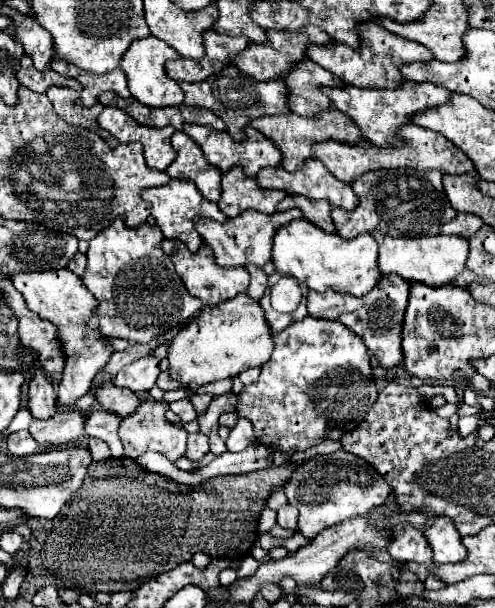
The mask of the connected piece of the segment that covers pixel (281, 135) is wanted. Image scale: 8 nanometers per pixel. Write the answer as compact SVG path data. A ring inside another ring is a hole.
M330 109L330 111L322 113L316 119L300 117L296 113L288 113L288 115L264 115L264 117L254 119L250 125L254 129L260 129L260 133L264 133L266 137L270 137L276 143L276 147L284 155L282 167L286 171L300 171L304 161L314 157L312 149L314 149L316 143L338 141L338 143L346 143L346 145L358 145L358 143L364 141L364 137L360 137L360 131L356 129L352 117L344 117L344 113L340 113L338 109Z

